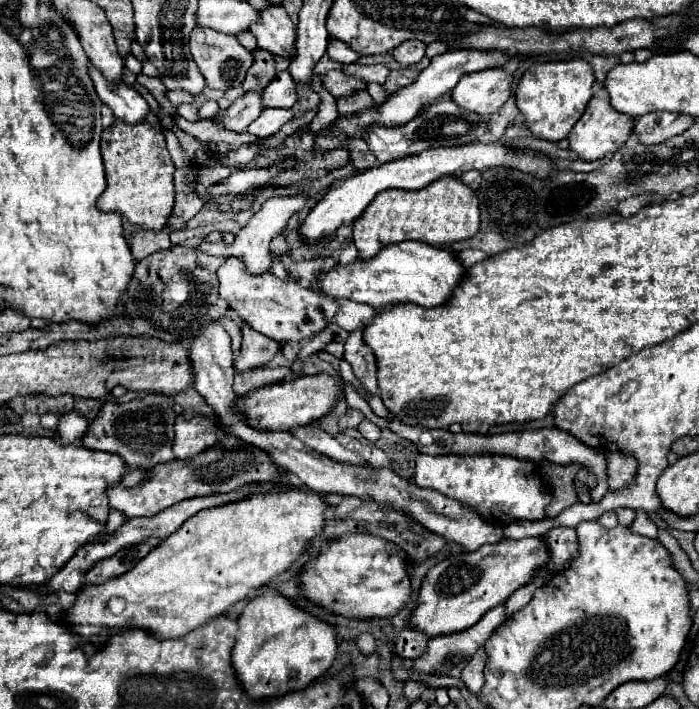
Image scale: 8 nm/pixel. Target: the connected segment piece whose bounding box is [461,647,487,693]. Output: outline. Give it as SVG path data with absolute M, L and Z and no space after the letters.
M481 647L481 649L471 657L471 661L467 663L467 667L465 667L463 673L461 673L465 685L467 685L469 691L473 691L473 693L479 693L481 687L483 687L483 667L485 667L485 661L487 661L485 657L487 657L487 655L485 655L485 647Z

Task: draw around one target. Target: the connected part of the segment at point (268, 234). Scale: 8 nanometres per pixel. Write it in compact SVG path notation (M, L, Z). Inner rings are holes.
M295 193L295 195L285 195L285 197L271 197L267 199L261 209L249 219L249 223L239 231L239 235L235 237L235 243L233 245L223 245L223 241L219 243L199 243L197 249L201 249L203 253L209 253L209 255L215 255L215 257L227 257L227 255L233 255L233 257L239 257L245 261L247 265L247 271L251 271L253 275L257 275L259 271L265 273L269 271L269 263L271 263L271 257L269 257L269 243L271 239L283 235L285 227L287 227L287 221L299 213L305 203L309 201L309 195L307 193Z

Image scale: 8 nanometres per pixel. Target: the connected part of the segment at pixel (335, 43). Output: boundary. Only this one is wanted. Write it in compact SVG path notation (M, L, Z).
M331 39L331 41L329 41L327 55L329 55L333 61L339 61L339 63L355 63L355 61L361 57L357 51L353 51L347 43L343 43L343 41L339 41L339 39Z

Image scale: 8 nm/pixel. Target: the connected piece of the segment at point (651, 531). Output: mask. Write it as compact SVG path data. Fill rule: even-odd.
M637 511L637 517L635 521L631 523L629 527L633 533L639 533L639 535L645 535L649 539L657 539L657 525L653 523L653 519L649 517L647 511Z

